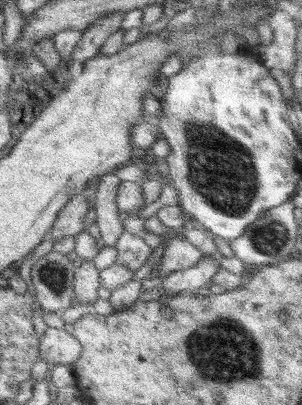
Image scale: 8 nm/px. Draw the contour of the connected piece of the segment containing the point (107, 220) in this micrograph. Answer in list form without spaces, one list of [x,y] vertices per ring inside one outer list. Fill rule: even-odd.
[[[115,172],[101,177],[96,187],[94,203],[96,208],[96,225],[100,229],[100,237],[104,246],[112,247],[123,232],[123,222],[120,220],[120,209],[116,207],[116,192],[123,183],[123,178]]]

